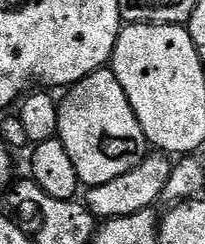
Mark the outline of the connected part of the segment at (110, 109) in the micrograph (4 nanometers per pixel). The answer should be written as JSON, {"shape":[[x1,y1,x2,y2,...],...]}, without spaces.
{"shape":[[103,68,71,87,58,108,58,137,85,187,106,184,131,171,148,153,148,143,135,110,113,69]]}

